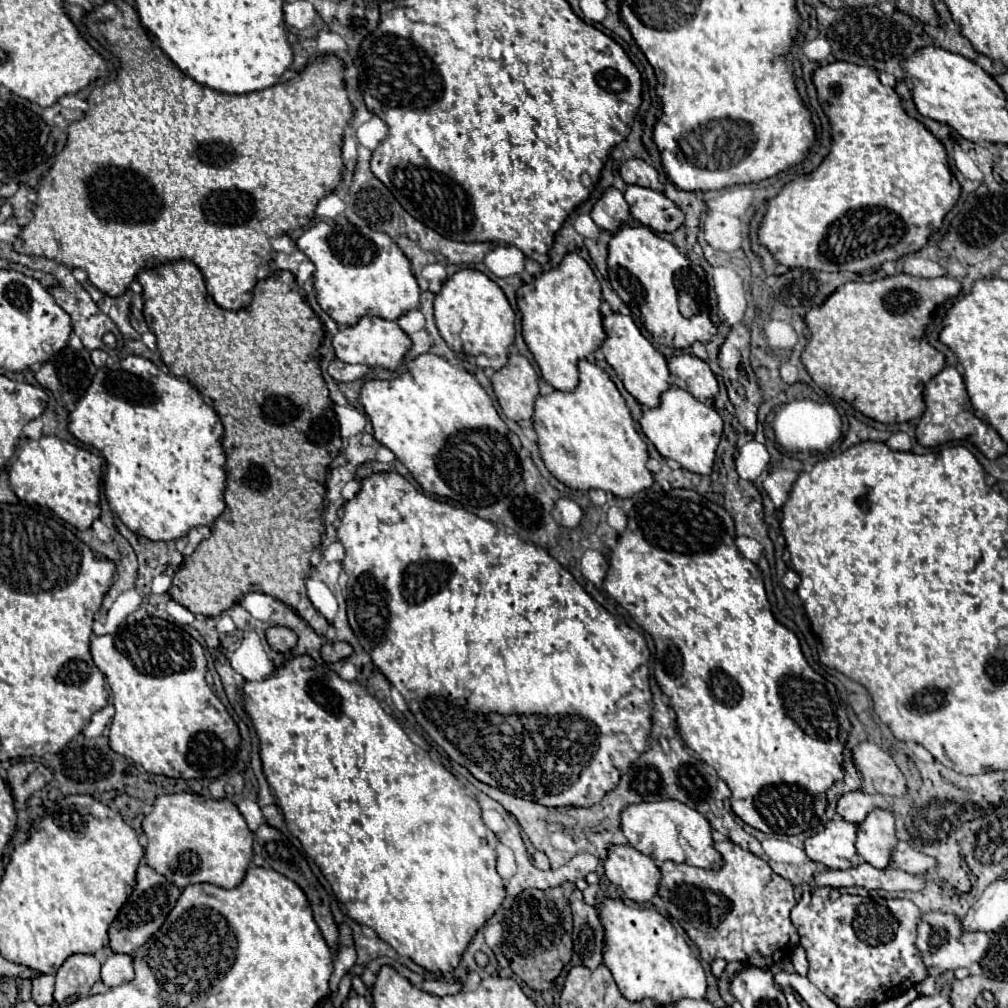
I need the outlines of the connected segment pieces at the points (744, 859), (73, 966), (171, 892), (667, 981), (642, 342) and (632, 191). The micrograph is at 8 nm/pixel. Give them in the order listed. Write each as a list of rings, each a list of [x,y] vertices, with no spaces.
[[[731,840],[715,842],[715,848],[719,848],[719,854],[723,858],[723,866],[719,870],[705,870],[669,860],[663,862],[659,868],[661,882],[657,896],[663,900],[671,918],[675,918],[681,924],[681,928],[687,932],[687,936],[697,944],[699,954],[705,962],[711,962],[713,958],[723,958],[727,962],[745,960],[759,968],[773,968],[783,958],[791,956],[799,944],[797,928],[789,920],[789,912],[795,906],[793,888],[787,880],[775,874],[765,860],[751,854],[749,850],[739,848]]]
[[[73,954],[63,962],[55,976],[55,1002],[69,996],[87,996],[89,988],[99,980],[99,962],[93,954]]]
[[[141,864],[137,870],[137,884],[109,928],[109,944],[107,944],[109,950],[117,952],[117,954],[131,954],[139,946],[143,946],[147,942],[147,938],[161,928],[169,910],[177,902],[179,894],[181,894],[181,890],[177,886],[169,884],[163,876],[159,876],[147,864]]]
[[[603,898],[599,920],[605,928],[603,964],[611,970],[621,994],[639,1002],[653,998],[657,1004],[673,1004],[681,998],[703,998],[707,990],[705,970],[693,956],[683,934],[657,910],[647,906],[627,906],[621,898]]]
[[[609,314],[603,316],[603,330],[605,342],[601,344],[601,352],[607,364],[615,370],[617,378],[625,386],[625,390],[647,408],[659,404],[659,396],[669,388],[669,370],[665,358],[651,346],[651,342],[639,332],[631,316],[623,314]]]
[[[627,184],[625,200],[633,202],[629,206],[631,216],[655,232],[675,232],[685,220],[683,212],[669,198],[651,188]]]

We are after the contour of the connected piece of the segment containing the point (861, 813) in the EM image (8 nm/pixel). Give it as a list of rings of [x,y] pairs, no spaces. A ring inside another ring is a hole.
[[[855,790],[855,792],[847,792],[843,794],[839,800],[837,800],[837,814],[847,820],[847,822],[853,822],[853,824],[859,824],[863,822],[863,818],[867,816],[869,810],[873,808],[887,808],[887,800],[883,796],[877,796],[877,794],[865,794],[861,790]]]

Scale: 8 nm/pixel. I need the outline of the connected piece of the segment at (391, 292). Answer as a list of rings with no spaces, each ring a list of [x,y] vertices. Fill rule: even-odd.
[[[319,222],[305,230],[295,240],[295,246],[313,262],[313,290],[317,302],[337,324],[355,324],[365,314],[395,320],[403,312],[419,306],[419,286],[411,264],[385,232]]]

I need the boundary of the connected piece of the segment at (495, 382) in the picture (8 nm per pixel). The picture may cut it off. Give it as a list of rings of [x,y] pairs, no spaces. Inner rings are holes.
[[[517,352],[509,354],[505,368],[493,372],[491,386],[507,418],[531,426],[533,400],[539,392],[537,374],[529,360]],[[523,420],[523,422],[521,422]]]

